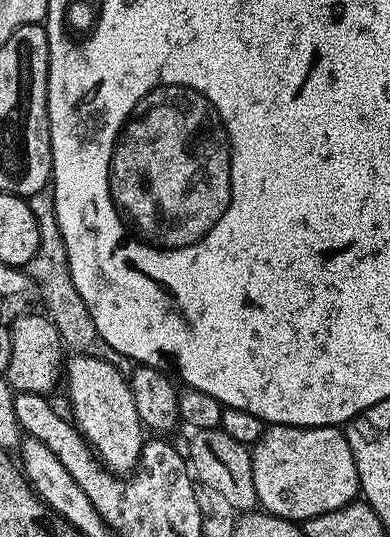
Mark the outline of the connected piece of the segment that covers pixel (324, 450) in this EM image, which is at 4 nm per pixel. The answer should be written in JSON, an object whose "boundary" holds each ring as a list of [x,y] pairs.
{"boundary":[[[267,425],[250,450],[250,459],[258,506],[278,518],[315,518],[347,506],[359,497],[352,448],[339,427]]]}

